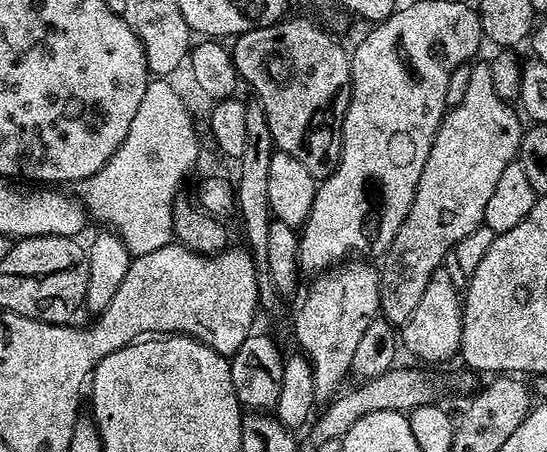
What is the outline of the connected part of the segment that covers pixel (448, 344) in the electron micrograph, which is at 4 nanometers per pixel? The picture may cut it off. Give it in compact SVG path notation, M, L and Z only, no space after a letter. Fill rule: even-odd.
M441 269L434 273L434 277L430 277L419 305L414 308L410 321L406 321L402 328L403 350L405 347L410 354L417 355L428 363L440 363L451 355L455 356L460 350L464 305L461 288L456 288L456 283L452 280L453 272L449 271Z

